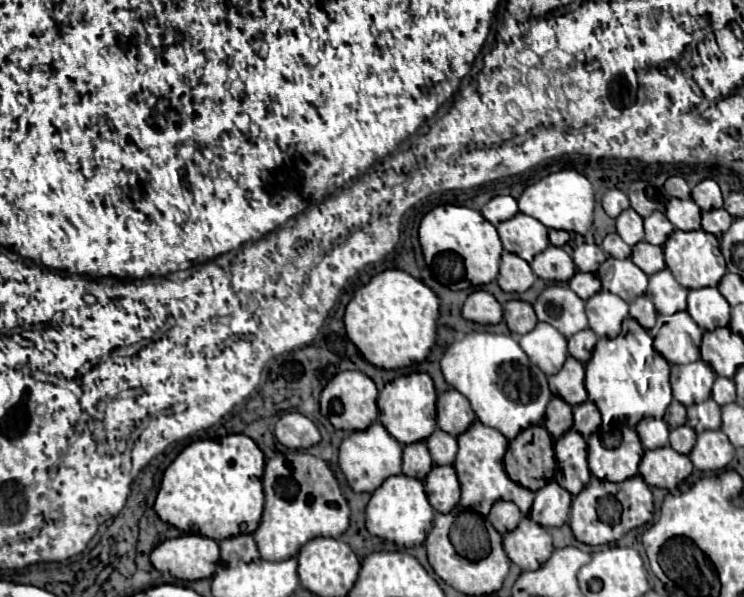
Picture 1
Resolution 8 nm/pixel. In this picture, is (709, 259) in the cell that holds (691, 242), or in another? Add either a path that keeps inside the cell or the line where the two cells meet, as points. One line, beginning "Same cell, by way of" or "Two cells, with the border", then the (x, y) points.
Same cell, by way of (696, 255)

